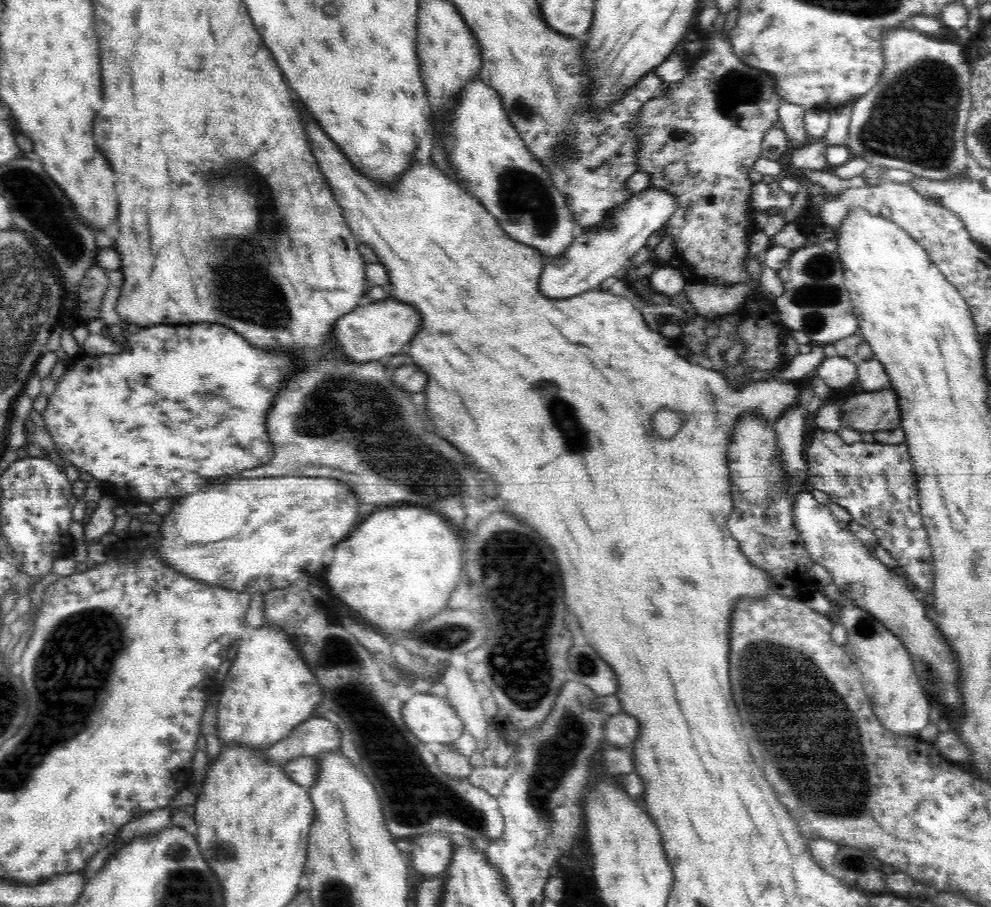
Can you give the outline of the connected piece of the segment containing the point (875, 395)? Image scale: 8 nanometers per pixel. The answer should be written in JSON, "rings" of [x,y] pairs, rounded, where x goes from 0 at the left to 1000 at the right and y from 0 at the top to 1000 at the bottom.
{"rings":[[[900,429],[854,437],[841,443],[850,453],[850,467],[869,477],[908,472],[906,436]]]}

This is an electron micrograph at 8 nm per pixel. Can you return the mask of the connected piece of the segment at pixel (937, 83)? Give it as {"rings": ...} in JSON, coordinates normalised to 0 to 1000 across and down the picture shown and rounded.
{"rings":[[[910,30],[896,31],[894,37],[892,37],[892,42],[890,42],[890,49],[893,65],[892,77],[890,77],[890,82],[888,82],[888,86],[886,86],[886,90],[884,90],[883,95],[880,95],[872,106],[860,114],[861,120],[857,135],[857,147],[855,157],[852,160],[859,165],[861,173],[872,174],[872,176],[878,179],[879,182],[915,187],[916,190],[921,190],[924,195],[952,200],[967,194],[973,194],[977,185],[977,172],[979,172],[978,165],[974,160],[975,136],[979,128],[979,118],[981,117],[981,105],[979,104],[981,80],[973,53],[971,53],[969,49],[942,44],[942,42],[936,42],[936,40],[928,37],[928,35],[914,33]]]}

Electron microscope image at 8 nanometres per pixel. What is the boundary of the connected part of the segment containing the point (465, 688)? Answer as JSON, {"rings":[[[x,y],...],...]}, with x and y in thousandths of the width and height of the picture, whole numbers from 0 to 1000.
{"rings":[[[454,733],[445,743],[445,752],[451,759],[449,772],[466,793],[469,805],[480,816],[486,815],[492,821],[493,816],[490,808],[495,798],[488,789],[484,765],[478,756],[474,742],[470,738],[462,739]]]}

